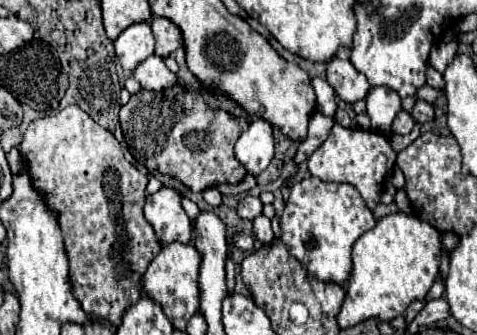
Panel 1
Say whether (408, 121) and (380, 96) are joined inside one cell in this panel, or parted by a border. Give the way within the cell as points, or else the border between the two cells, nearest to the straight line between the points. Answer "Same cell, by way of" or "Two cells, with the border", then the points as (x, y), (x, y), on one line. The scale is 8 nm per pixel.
Two cells, with the border (393, 133), (391, 131), (393, 121), (396, 119), (396, 116), (403, 109)

